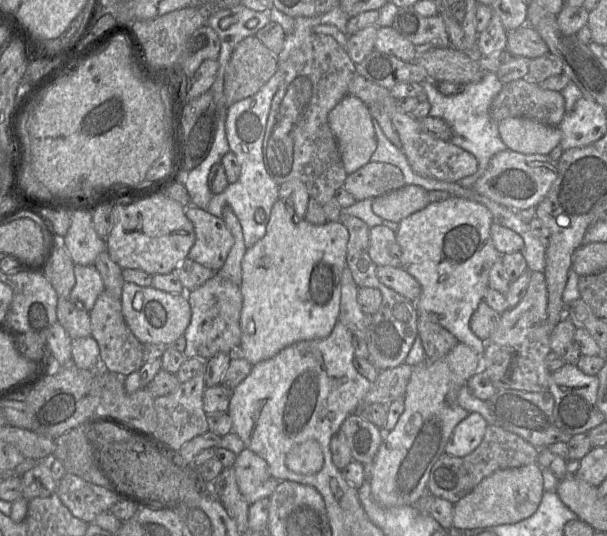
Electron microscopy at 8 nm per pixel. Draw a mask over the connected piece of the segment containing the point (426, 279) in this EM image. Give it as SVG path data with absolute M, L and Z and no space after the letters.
M450 196L439 202L430 202L425 208L401 220L396 233L401 249L401 267L414 277L421 286L417 300L420 317L441 325L452 333L460 343L471 347L483 356L486 341L481 340L470 328L470 320L489 289L489 272L502 256L495 248L491 237L494 217L484 205L462 197Z

